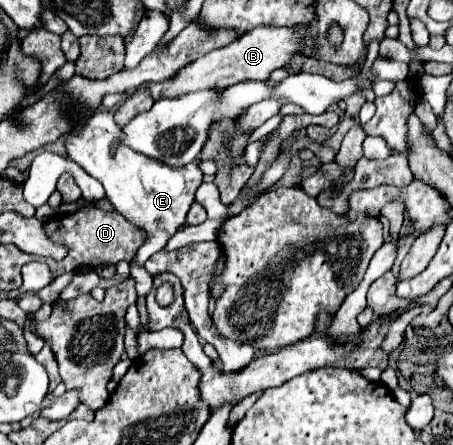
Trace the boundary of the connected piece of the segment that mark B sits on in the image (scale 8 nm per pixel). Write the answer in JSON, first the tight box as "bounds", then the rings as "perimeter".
{"bounds":[146,25,310,99],"perimeter":[[[294,25],[294,27],[256,27],[236,39],[234,43],[214,49],[194,63],[186,65],[184,69],[178,71],[174,79],[162,81],[162,83],[148,83],[146,89],[152,93],[154,99],[164,99],[164,97],[178,97],[186,95],[192,91],[200,89],[214,89],[214,87],[230,87],[236,85],[244,79],[260,79],[266,81],[272,71],[284,67],[296,53],[302,51],[302,41],[306,39],[306,29],[310,25]]]}

